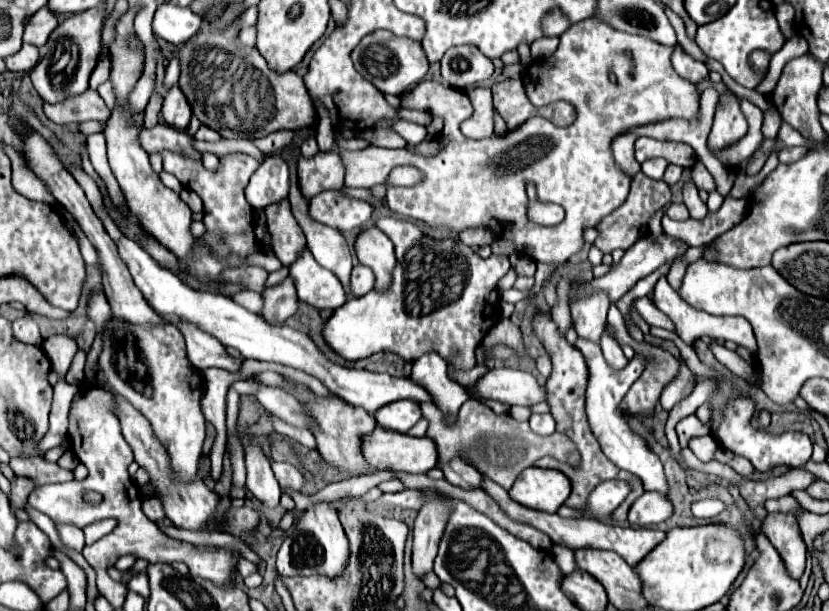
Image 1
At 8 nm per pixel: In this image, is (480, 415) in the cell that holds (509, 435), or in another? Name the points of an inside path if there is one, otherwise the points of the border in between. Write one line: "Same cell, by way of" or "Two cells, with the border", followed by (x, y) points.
Same cell, by way of (494, 431)

